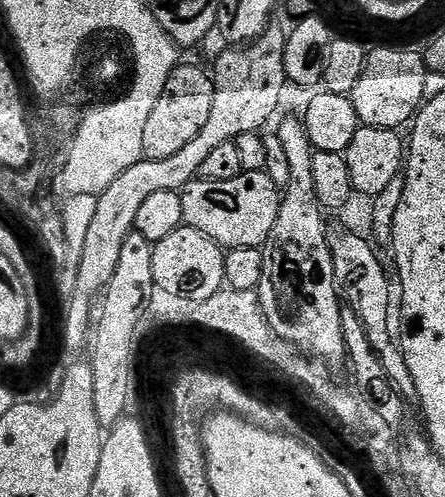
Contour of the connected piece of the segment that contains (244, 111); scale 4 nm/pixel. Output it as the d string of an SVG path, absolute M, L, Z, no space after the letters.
M277 22L270 23L265 33L244 50L229 50L217 60L217 65L211 68L213 85L215 86L215 102L211 106L211 115L207 118L207 123L203 130L199 132L197 138L190 145L183 146L178 154L173 154L169 158L161 160L142 159L130 170L125 170L123 174L111 182L107 190L101 192L97 204L94 219L87 233L85 248L83 249L83 258L81 260L80 270L77 278L77 290L72 296L68 305L67 322L65 324L65 342L69 349L79 350L84 345L88 345L93 332L93 319L95 316L95 305L98 298L102 295L111 278L114 277L115 269L119 264L120 251L123 242L126 241L134 229L135 217L139 214L140 207L143 206L144 200L151 198L152 194L159 194L160 191L171 190L178 192L185 188L190 181L198 177L198 170L203 166L208 155L221 143L237 140L243 133L258 132L264 129L264 125L272 118L277 108L281 104L281 99L285 96L287 89L287 77L285 75L285 63L283 54L285 53L286 29L280 28Z

